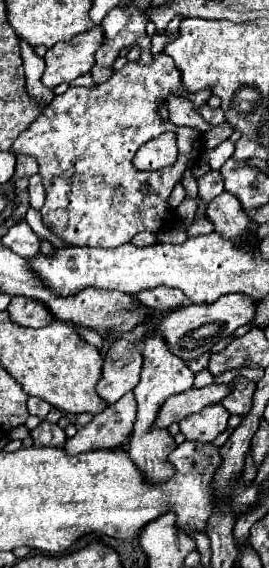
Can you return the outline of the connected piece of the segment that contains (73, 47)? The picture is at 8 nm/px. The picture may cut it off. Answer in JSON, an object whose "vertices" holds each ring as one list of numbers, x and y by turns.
{"vertices":[[94,26,92,30,72,38,68,44,58,42,58,46,52,46,44,56,46,70,42,74,42,84,54,88,62,82,78,78,80,74,88,74,94,66,94,54,102,42,104,32,100,26]]}

